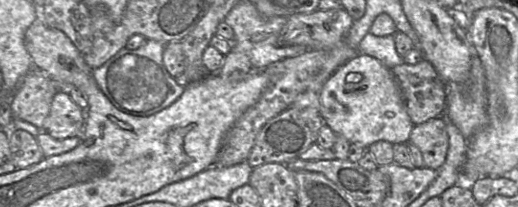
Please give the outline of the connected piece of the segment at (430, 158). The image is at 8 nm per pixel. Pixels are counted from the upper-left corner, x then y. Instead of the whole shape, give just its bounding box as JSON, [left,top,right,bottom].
[409,116,449,170]

